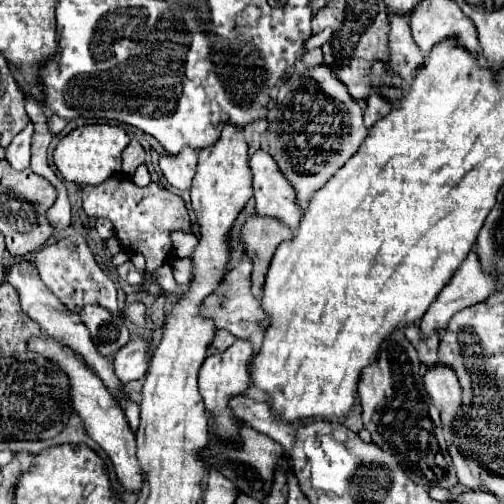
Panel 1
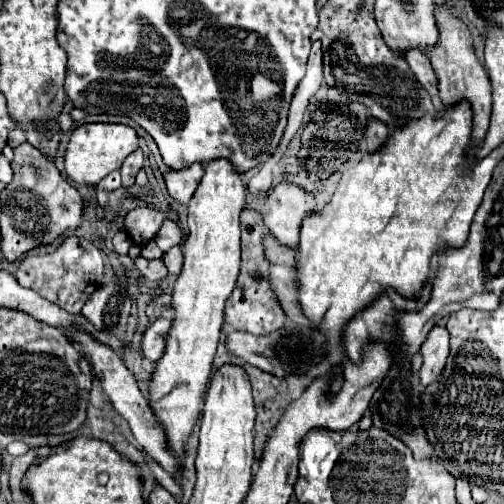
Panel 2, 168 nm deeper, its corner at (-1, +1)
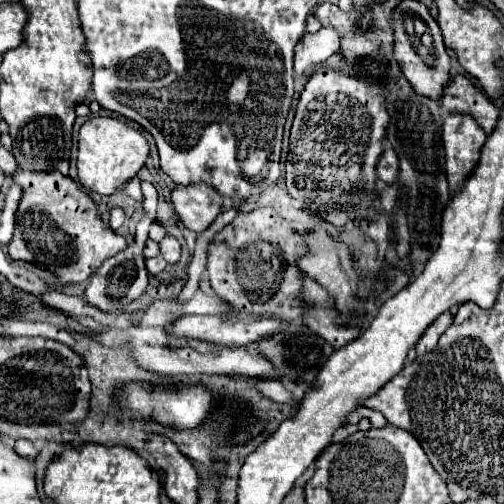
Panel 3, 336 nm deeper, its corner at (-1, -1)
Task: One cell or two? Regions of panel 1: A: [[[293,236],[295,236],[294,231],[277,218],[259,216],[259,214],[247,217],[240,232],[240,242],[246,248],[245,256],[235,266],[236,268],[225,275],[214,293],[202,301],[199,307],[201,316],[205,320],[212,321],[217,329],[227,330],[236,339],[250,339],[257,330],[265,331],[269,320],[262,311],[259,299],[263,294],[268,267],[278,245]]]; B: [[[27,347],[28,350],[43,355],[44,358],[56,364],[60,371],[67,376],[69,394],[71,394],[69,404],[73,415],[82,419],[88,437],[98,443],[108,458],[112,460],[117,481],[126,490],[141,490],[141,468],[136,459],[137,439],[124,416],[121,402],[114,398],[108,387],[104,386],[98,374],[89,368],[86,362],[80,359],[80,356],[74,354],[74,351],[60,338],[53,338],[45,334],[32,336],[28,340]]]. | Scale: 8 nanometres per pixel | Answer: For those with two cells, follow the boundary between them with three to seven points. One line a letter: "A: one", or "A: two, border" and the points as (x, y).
A: two, border (245, 256), (251, 263), (250, 291), (258, 299)
B: one

